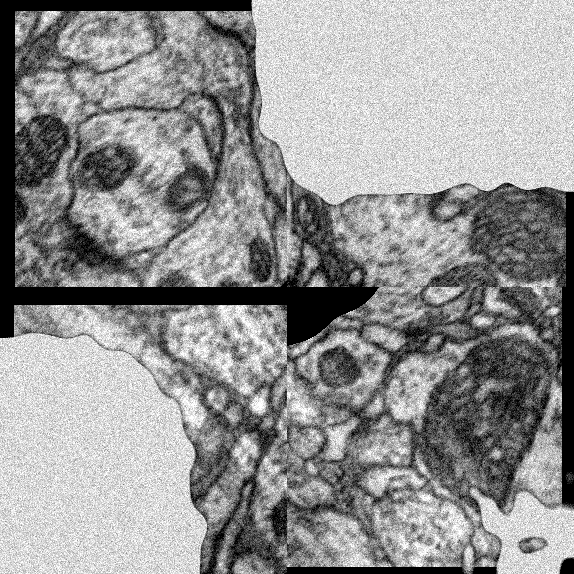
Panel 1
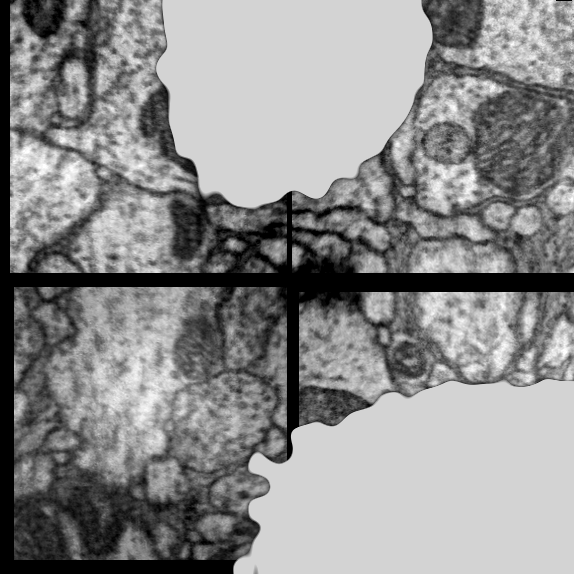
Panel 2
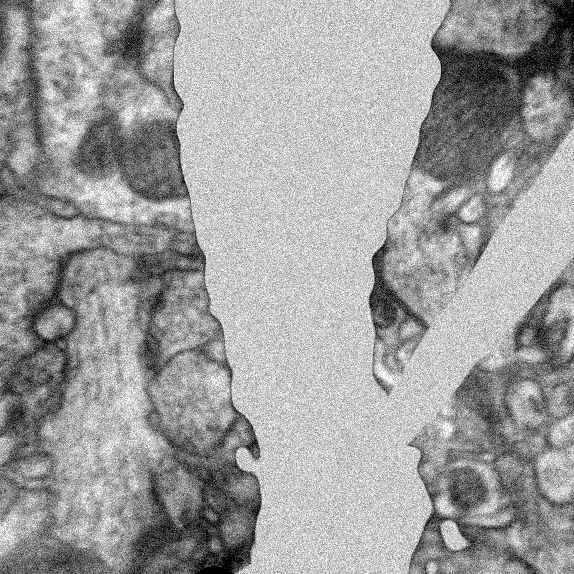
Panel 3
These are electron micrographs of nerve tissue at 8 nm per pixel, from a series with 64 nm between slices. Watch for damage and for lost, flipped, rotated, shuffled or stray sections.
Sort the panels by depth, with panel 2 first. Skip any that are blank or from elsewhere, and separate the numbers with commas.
2, 3, 1

